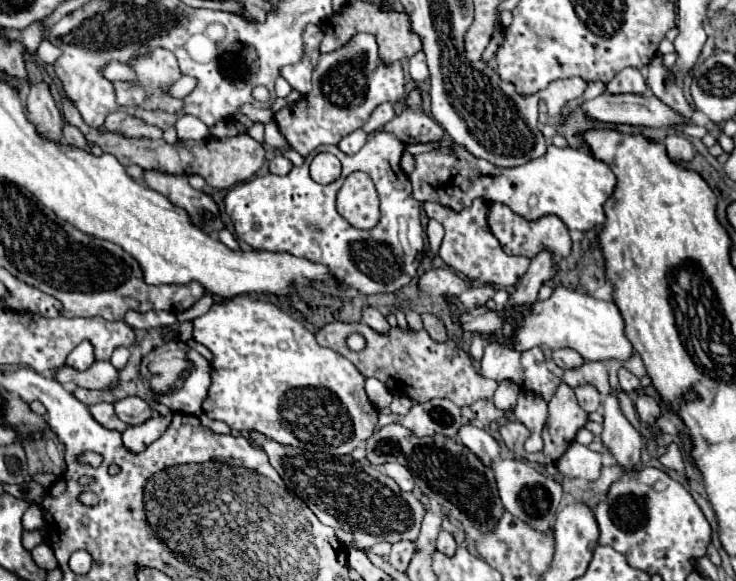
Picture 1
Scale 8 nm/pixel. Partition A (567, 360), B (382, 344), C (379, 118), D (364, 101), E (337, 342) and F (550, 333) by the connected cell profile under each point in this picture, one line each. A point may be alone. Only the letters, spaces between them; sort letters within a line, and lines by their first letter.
A
B E
C
D
F

